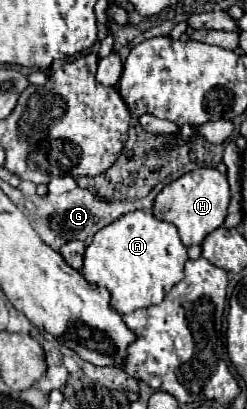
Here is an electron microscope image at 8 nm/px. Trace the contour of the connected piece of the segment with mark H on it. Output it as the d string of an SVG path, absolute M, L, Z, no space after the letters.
M197 168L193 172L183 174L175 182L167 184L157 194L153 202L153 216L157 220L171 222L177 228L183 246L189 248L193 244L201 244L209 232L223 226L229 200L231 200L231 190L227 184L227 176L221 174L217 168Z

